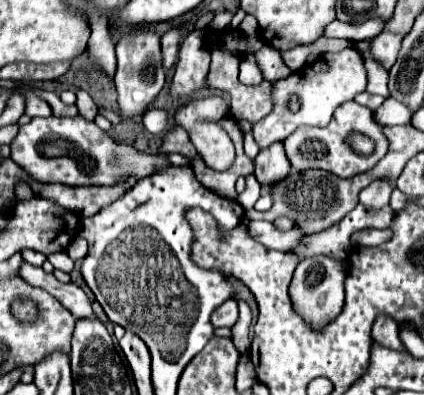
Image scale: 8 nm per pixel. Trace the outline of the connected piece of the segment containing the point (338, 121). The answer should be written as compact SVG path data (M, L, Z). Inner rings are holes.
M348 101L342 103L332 121L324 127L324 129L316 129L316 127L298 127L288 139L284 139L284 147L286 147L286 155L294 167L296 173L302 173L306 169L324 169L330 171L338 177L354 177L358 173L364 173L368 169L372 169L388 151L388 141L382 133L382 125L378 125L374 121L374 113L368 107L358 105L356 101ZM350 133L362 133L366 137L370 137L374 141L374 153L370 157L360 157L356 155L356 151L350 149L348 145L348 135Z

